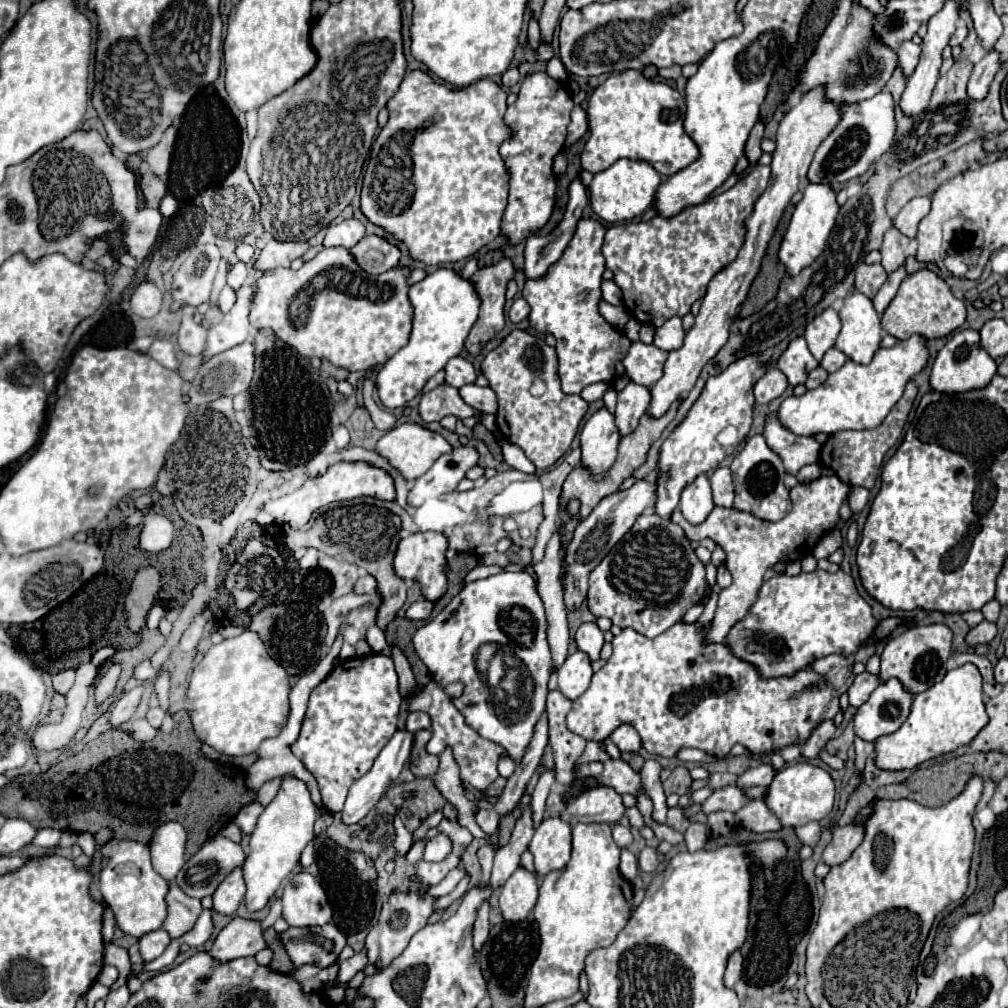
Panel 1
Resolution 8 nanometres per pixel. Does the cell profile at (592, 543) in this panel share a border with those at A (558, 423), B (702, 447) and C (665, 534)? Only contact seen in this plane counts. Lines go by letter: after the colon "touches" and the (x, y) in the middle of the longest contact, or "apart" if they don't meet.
A: apart
B: touches (655, 493)
C: touches (608, 552)

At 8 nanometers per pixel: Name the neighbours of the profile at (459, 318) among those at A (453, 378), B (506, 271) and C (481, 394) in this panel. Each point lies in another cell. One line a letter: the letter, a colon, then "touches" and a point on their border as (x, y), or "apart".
A: touches (449, 359)
B: touches (477, 313)
C: apart

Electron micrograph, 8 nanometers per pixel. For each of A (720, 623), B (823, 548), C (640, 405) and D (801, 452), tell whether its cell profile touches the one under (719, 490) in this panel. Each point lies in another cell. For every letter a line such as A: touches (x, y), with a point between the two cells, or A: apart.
A: touches (723, 506)
B: apart
C: apart
D: apart

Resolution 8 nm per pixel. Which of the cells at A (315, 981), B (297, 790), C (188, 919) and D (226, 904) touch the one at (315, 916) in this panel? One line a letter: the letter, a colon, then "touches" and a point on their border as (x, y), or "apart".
A: apart
B: touches (286, 880)
C: apart
D: apart

